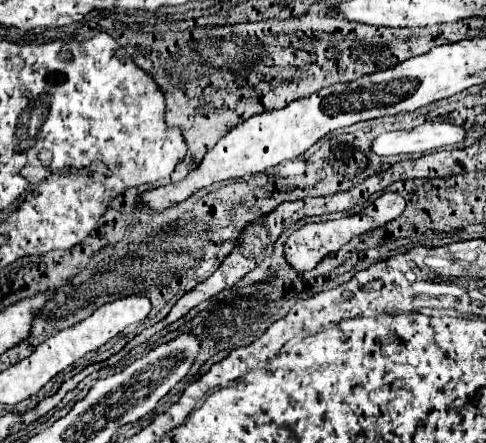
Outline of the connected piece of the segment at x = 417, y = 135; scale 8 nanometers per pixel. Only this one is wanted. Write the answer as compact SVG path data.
M423 123L411 131L391 131L379 135L371 143L373 155L399 155L399 153L433 153L447 145L463 143L467 131L453 123Z

